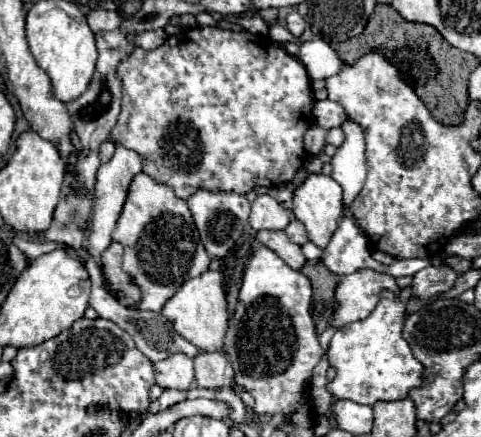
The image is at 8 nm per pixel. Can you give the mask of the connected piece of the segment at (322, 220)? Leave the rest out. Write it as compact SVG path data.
M308 174L308 178L294 190L292 198L292 212L296 220L300 220L308 232L308 238L324 248L330 240L330 234L336 230L338 220L342 216L342 186L326 174Z

